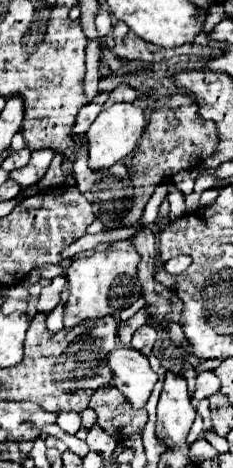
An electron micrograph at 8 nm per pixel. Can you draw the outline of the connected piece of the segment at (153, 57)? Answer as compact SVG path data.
M118 21L114 25L112 35L114 35L114 53L122 59L138 59L138 61L144 61L144 63L156 63L156 61L162 61L162 59L170 59L174 55L174 49L156 47L148 41L142 41L122 21Z

